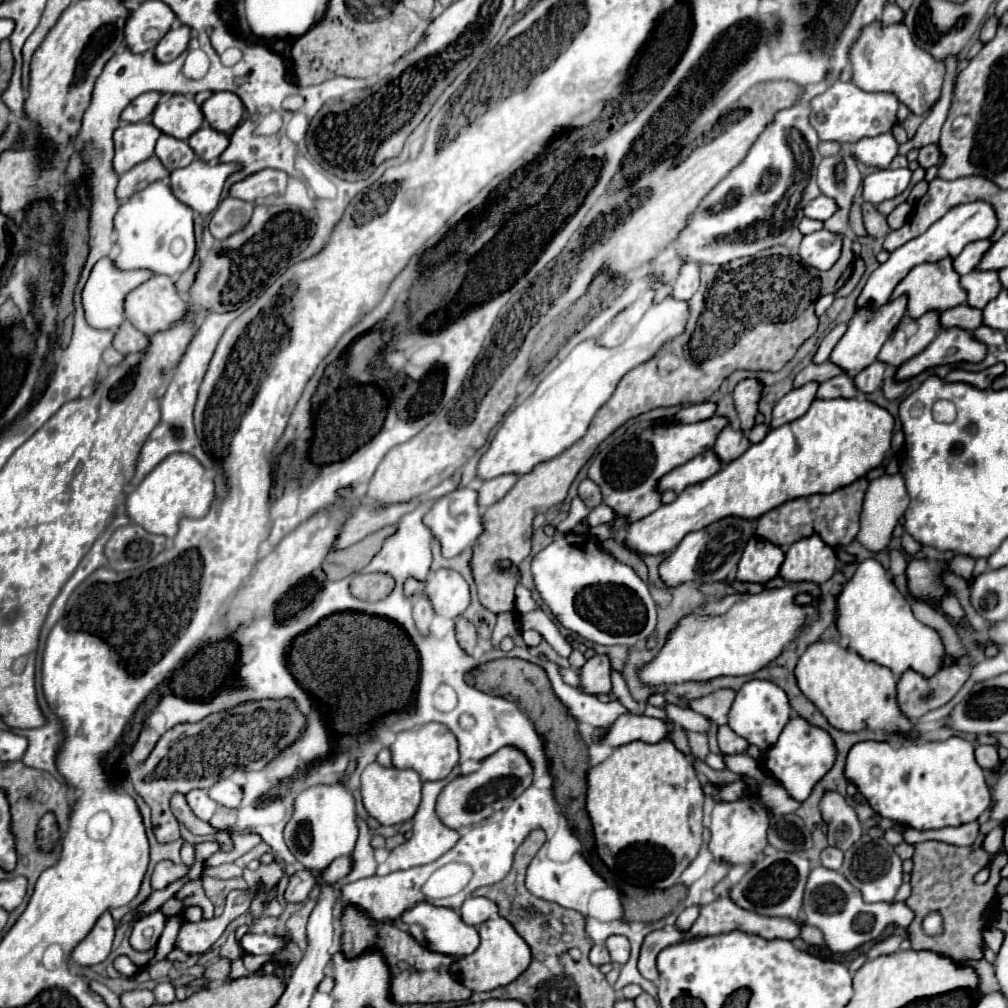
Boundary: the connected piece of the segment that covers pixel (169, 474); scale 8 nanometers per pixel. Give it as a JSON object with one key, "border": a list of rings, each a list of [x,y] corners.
{"border":[[[171,454],[127,496],[127,514],[147,532],[173,538],[177,534],[179,520],[185,516],[205,516],[213,498],[215,484],[211,474],[207,474],[207,470],[201,466],[201,462],[197,462],[197,458],[193,458],[191,454]]]}

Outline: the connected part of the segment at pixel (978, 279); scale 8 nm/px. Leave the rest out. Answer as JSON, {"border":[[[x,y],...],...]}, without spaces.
{"border":[[[971,270],[961,276],[961,286],[967,290],[967,304],[973,308],[985,308],[1003,288],[997,270]]]}

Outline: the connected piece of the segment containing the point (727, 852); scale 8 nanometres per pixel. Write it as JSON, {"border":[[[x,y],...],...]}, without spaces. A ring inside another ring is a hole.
{"border":[[[745,796],[737,802],[717,802],[713,808],[713,822],[711,822],[711,842],[709,850],[715,860],[727,864],[753,864],[757,856],[767,846],[767,826],[769,826],[769,812],[759,798]]]}

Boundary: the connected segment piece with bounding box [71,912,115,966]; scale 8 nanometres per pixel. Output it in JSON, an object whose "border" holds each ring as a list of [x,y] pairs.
{"border":[[[105,912],[99,916],[97,924],[85,936],[85,940],[77,944],[77,948],[71,954],[71,960],[77,962],[79,966],[95,966],[103,962],[111,952],[113,938],[115,938],[115,920],[111,912]]]}

